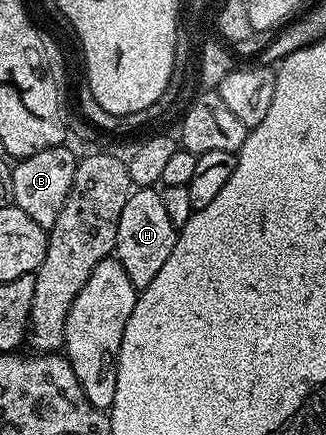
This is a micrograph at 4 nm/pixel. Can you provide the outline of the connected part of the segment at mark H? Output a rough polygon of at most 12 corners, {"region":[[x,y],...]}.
{"region":[[136,188],[113,256],[137,291],[173,255],[177,226],[162,192]]}

